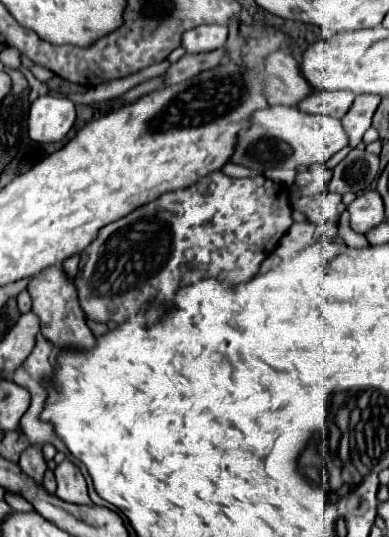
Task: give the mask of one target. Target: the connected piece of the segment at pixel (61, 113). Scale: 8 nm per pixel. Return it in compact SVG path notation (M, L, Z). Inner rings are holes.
M43 95L31 103L29 137L37 143L61 141L75 123L75 105L67 97Z

